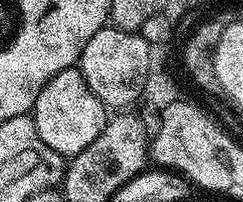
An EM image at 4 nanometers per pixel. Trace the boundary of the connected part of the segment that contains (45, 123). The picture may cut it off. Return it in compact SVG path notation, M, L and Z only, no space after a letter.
M76 67L58 73L58 77L45 85L42 93L38 93L30 114L38 129L38 137L42 137L50 149L65 157L82 153L82 149L86 149L86 145L90 145L90 141L102 133L110 118L109 108L98 101L94 93L90 93L90 85L86 85L82 73Z

